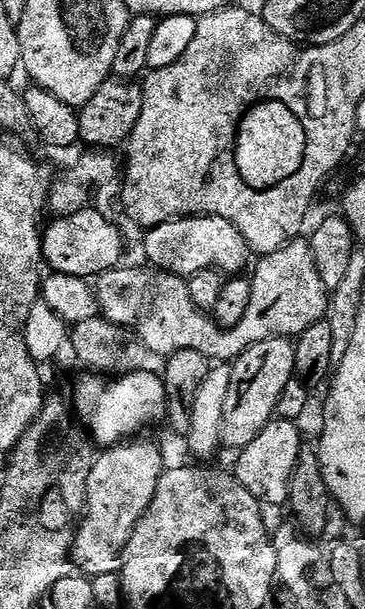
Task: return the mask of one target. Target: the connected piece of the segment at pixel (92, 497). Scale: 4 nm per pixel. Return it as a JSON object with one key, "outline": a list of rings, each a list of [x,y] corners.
{"outline":[[[146,437],[103,450],[91,462],[86,481],[86,506],[76,527],[69,558],[83,576],[106,575],[119,566],[122,550],[134,532],[134,526],[156,493],[156,485],[164,470],[162,451],[152,440],[142,438]]]}

